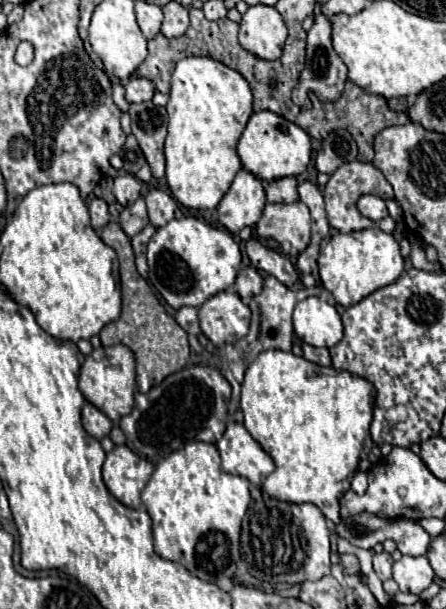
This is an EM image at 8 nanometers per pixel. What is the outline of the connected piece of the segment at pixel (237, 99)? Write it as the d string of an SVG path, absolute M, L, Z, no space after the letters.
M190 56L176 64L172 74L168 110L168 136L166 136L166 182L172 196L186 208L212 210L218 206L222 196L228 192L234 176L242 168L242 162L236 154L236 144L246 128L248 118L252 116L252 92L242 74L228 68L226 64L208 58L208 56Z

